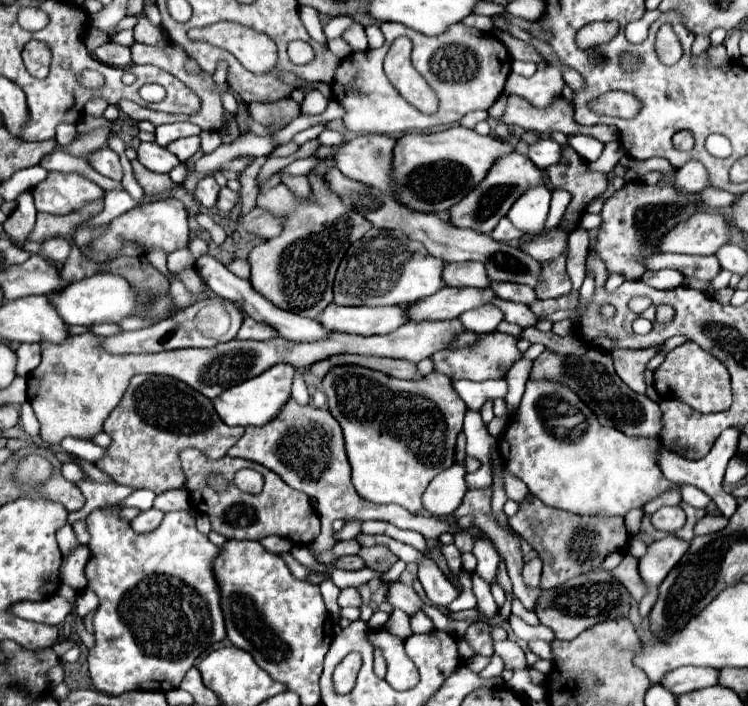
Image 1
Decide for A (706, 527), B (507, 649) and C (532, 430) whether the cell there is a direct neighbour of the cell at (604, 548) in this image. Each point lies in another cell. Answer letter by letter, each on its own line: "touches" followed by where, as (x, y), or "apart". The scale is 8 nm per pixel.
A: apart
B: apart
C: touches (573, 512)

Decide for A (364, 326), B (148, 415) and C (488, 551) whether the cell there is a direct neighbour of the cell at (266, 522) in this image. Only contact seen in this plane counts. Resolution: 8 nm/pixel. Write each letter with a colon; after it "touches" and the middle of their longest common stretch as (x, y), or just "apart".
A: apart
B: touches (197, 450)
C: apart

